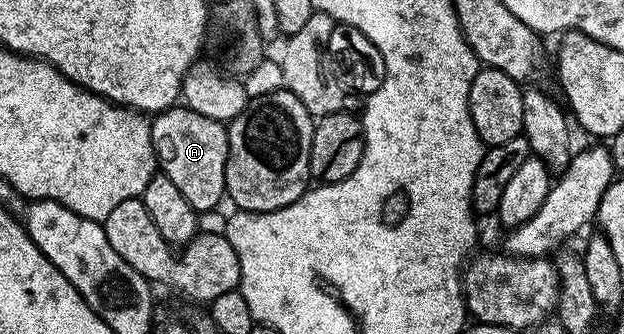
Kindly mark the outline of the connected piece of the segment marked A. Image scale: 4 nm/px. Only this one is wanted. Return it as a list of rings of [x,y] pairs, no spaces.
[[[175,105],[153,116],[150,132],[157,170],[175,183],[176,189],[180,189],[180,194],[184,196],[184,201],[188,201],[188,205],[192,205],[194,211],[205,213],[212,210],[218,202],[223,202],[226,193],[226,162],[228,161],[227,124],[212,121],[212,117],[204,117],[201,113],[192,113],[192,109],[184,105]]]

